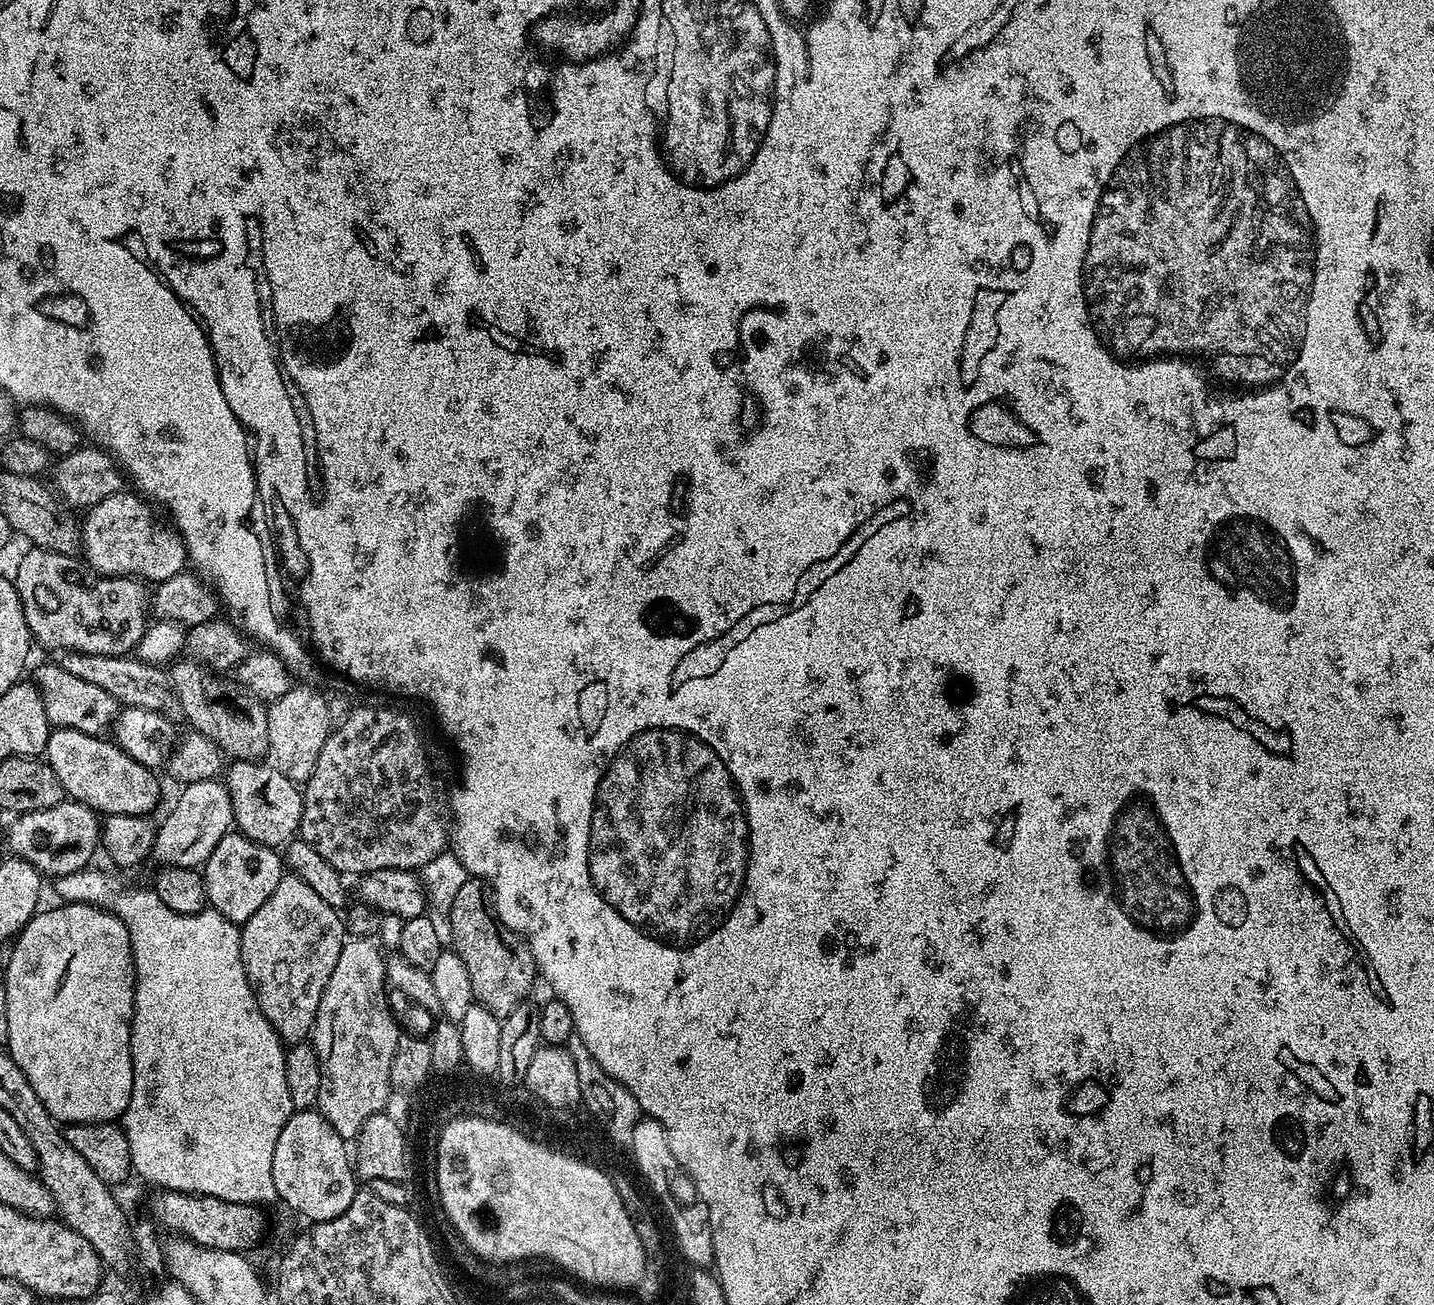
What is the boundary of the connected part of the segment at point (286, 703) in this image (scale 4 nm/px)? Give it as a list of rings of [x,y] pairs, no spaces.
[[[288,688],[276,701],[267,705],[269,718],[269,748],[271,763],[286,778],[306,782],[314,774],[314,762],[322,754],[322,746],[333,730],[333,722],[327,712],[327,695],[312,688]]]

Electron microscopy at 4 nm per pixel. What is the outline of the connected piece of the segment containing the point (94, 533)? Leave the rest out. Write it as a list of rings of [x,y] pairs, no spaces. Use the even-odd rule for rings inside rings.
[[[121,490],[87,509],[80,526],[80,547],[87,567],[101,576],[131,576],[144,582],[152,580],[153,585],[185,571],[184,541],[175,527],[152,520],[151,507],[153,505],[135,491]]]

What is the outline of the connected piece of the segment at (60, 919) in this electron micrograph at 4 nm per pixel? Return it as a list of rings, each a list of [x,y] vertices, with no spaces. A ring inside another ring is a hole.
[[[64,902],[61,908],[48,908],[37,911],[30,923],[15,937],[11,945],[12,953],[8,956],[8,965],[4,968],[2,982],[6,986],[6,1022],[8,1023],[7,1049],[18,1062],[22,1074],[34,1086],[34,1094],[42,1098],[42,1106],[46,1106],[49,1114],[61,1125],[70,1124],[107,1124],[123,1117],[126,1106],[130,1102],[134,1074],[132,1073],[132,1013],[134,1012],[134,990],[136,989],[136,967],[130,946],[130,934],[126,934],[126,926],[107,908],[101,908],[91,902]]]

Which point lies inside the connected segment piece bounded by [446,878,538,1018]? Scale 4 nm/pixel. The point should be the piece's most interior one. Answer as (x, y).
(501, 967)

